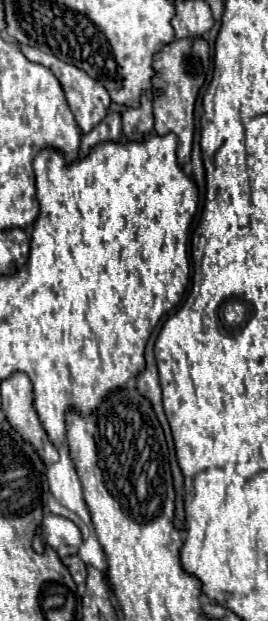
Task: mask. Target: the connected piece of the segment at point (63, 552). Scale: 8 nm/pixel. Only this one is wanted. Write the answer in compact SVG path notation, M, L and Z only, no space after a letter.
M44 515L42 521L42 533L46 533L48 545L58 553L58 557L68 557L76 555L78 547L82 545L82 535L80 529L66 517L60 515Z

